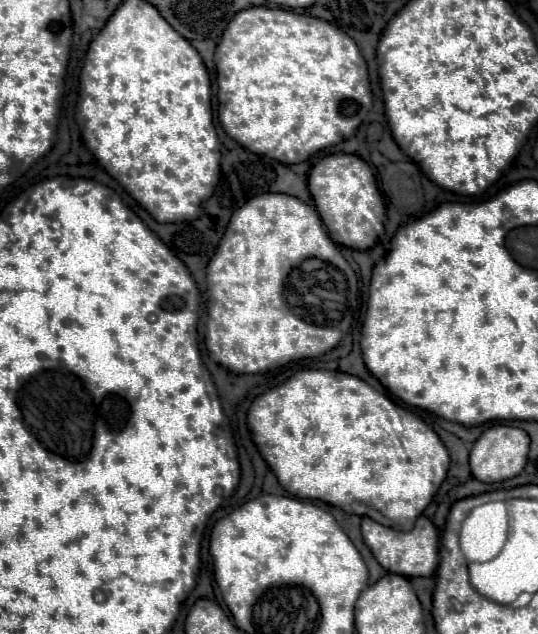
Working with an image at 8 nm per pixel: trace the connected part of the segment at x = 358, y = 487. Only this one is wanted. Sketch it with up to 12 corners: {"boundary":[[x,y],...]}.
{"boundary":[[303,370],[247,416],[281,486],[411,530],[447,476],[423,420]]}

